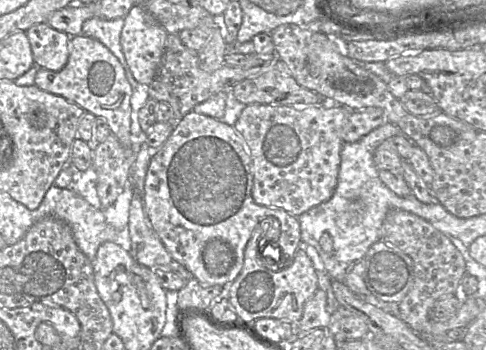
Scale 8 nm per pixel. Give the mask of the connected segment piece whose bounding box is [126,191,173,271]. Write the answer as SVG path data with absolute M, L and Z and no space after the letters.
M134 191L130 201L129 217L126 227L130 238L129 253L139 264L152 270L161 269L163 271L172 271L170 264L173 262L173 259L153 230L151 223L145 214L141 194L135 193Z

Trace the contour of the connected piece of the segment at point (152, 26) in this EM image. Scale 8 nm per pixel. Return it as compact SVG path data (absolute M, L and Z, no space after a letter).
M133 6L123 18L121 48L133 78L149 85L160 63L168 33L147 11Z

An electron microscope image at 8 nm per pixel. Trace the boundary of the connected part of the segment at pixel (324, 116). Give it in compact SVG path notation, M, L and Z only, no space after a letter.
M326 100L321 105L307 108L270 104L247 105L233 126L244 138L249 149L254 201L262 206L281 208L299 217L331 199L338 184L341 150L344 145L342 129L351 113L350 109Z

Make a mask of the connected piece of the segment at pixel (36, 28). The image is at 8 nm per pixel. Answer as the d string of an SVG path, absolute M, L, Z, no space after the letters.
M46 23L36 24L26 32L34 66L51 71L61 70L69 57L70 35L55 30Z

